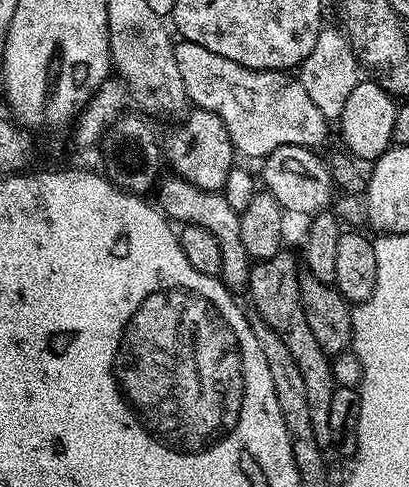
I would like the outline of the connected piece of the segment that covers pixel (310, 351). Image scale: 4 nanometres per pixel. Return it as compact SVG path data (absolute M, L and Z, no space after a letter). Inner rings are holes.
M282 249L270 259L254 262L249 269L248 294L253 294L257 302L259 318L279 335L283 345L295 357L295 365L299 365L299 373L303 373L303 385L307 388L307 405L311 408L311 425L315 429L317 444L323 449L332 444L331 437L331 397L335 390L333 364L330 356L325 354L319 341L311 333L311 325L307 325L307 317L303 313L303 301L299 293L299 259L288 249Z

